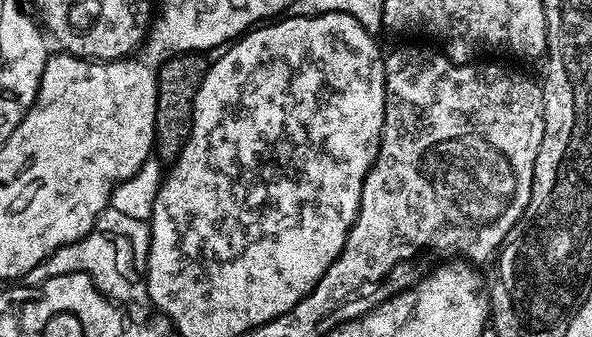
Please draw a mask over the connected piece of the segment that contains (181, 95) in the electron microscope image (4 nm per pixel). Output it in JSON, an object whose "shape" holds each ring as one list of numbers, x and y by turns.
{"shape":[[203,52,179,53,177,57,161,65,156,74,156,144,155,152,164,163,175,161,186,147,192,130,192,112,198,91,202,87,202,79,206,79,209,58]]}

